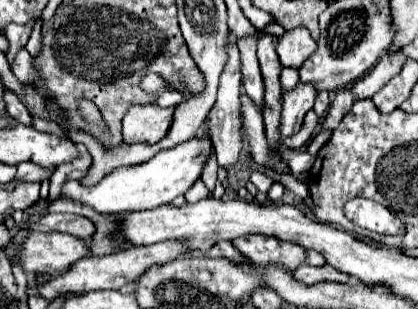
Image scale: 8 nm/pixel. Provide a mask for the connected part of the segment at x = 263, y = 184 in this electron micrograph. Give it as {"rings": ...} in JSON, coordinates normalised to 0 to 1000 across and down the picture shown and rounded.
{"rings":[[[622,557],[600,560],[600,592],[620,612],[620,621],[639,625],[653,595],[653,583]]]}

